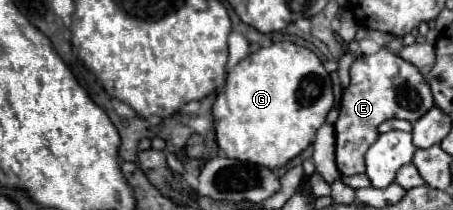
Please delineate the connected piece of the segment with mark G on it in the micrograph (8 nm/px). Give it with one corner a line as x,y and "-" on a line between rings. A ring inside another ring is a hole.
292,42
260,48
230,70
224,92
214,104
218,148
228,158
270,170
282,168
310,146
332,106
330,76
312,50

